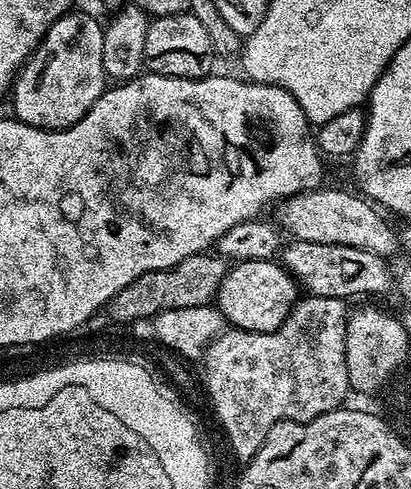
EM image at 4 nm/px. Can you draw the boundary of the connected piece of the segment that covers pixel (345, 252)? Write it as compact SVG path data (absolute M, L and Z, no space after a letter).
M289 240L282 249L282 264L305 294L313 297L343 297L351 299L359 293L393 292L394 277L388 274L385 258L358 247L346 247L334 243L310 243Z

